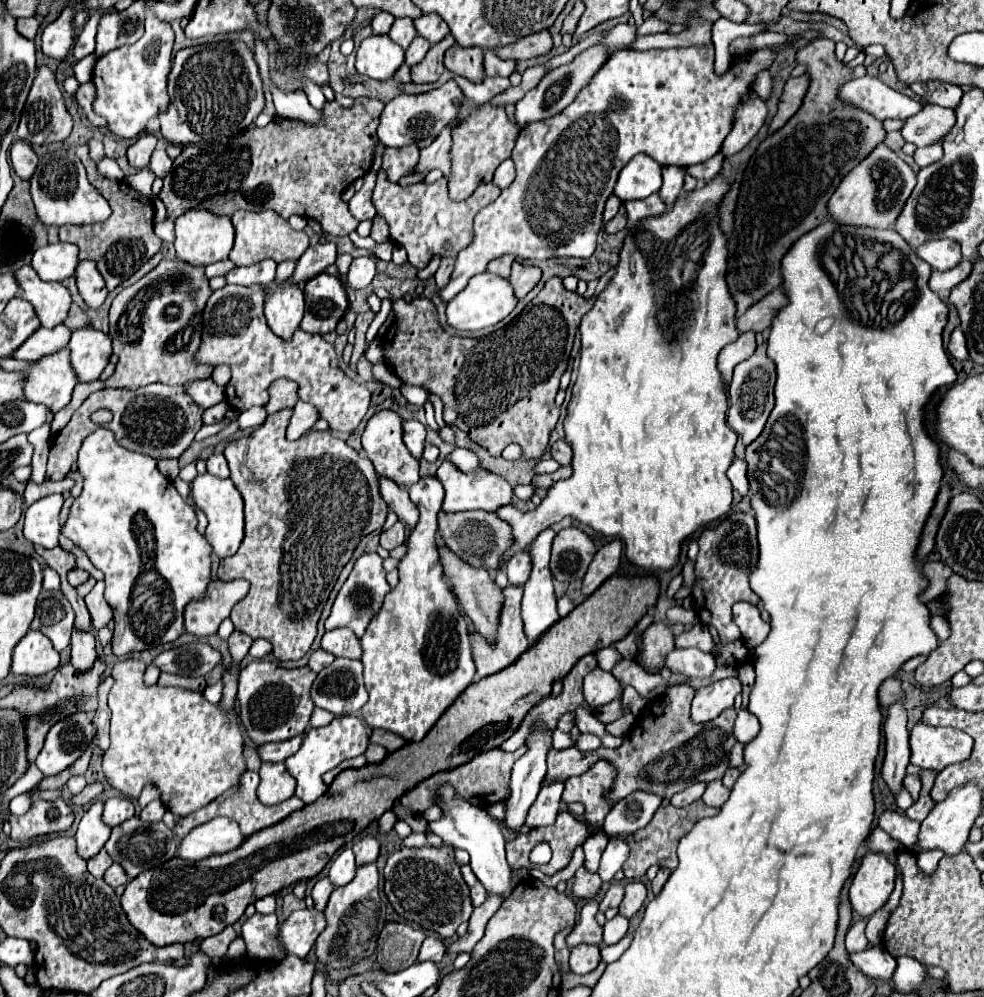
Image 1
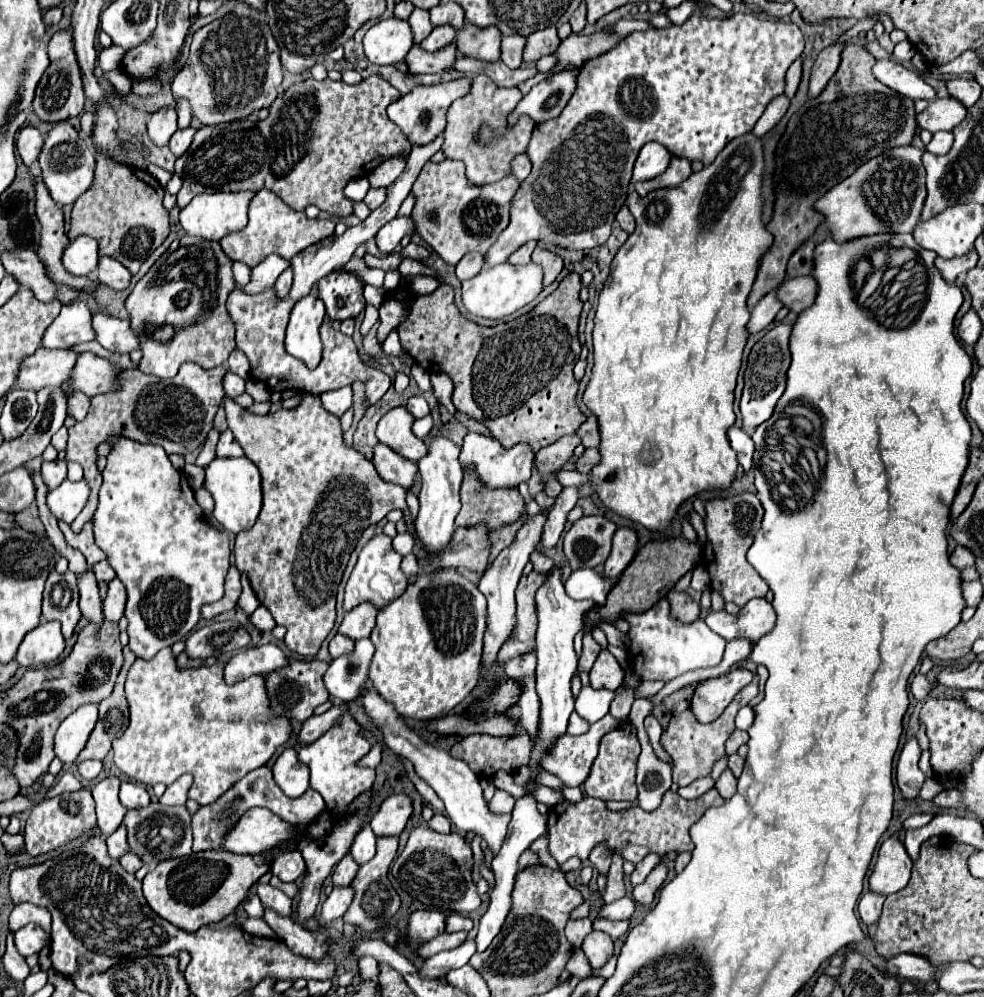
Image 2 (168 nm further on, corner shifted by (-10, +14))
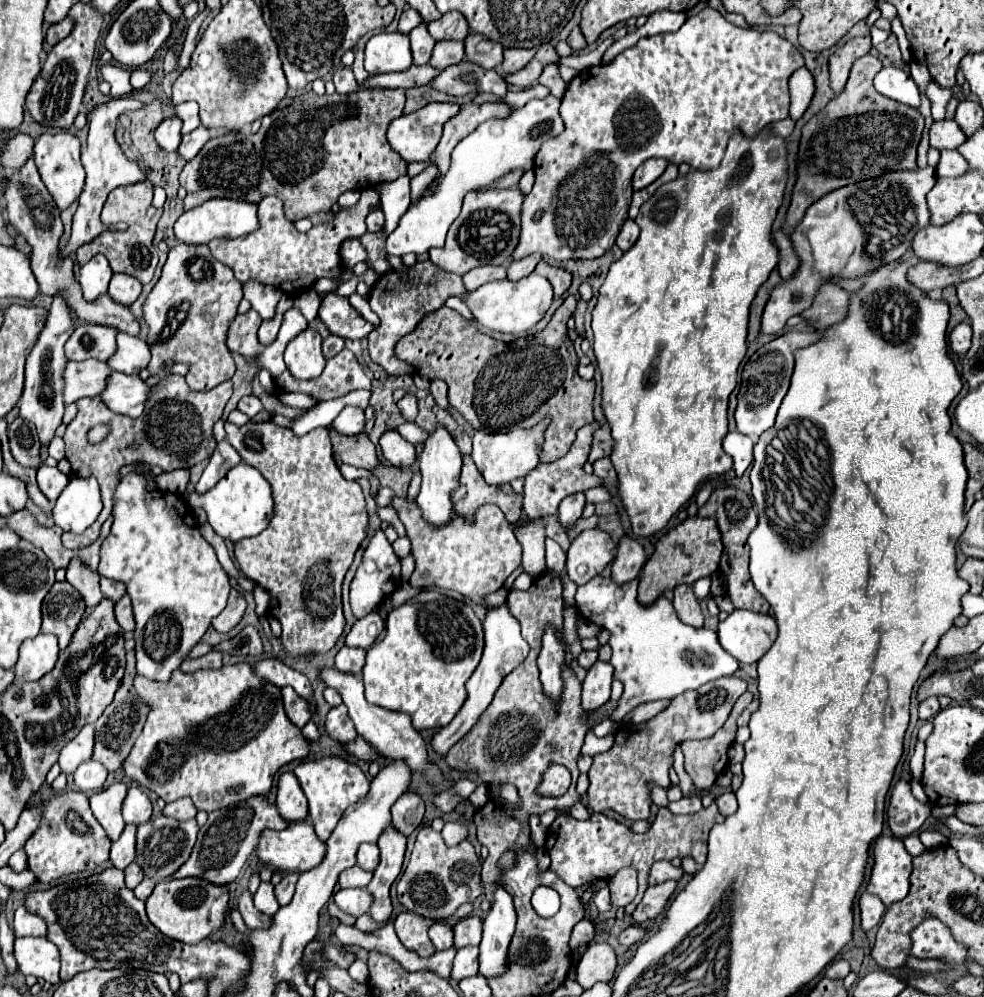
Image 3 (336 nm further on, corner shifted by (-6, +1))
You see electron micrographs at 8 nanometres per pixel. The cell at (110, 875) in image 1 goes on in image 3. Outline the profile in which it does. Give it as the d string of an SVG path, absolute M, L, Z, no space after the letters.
M130 863L124 869L124 873L126 873L126 887L130 887L130 889L134 889L144 879L144 873L142 873L142 869L136 863Z

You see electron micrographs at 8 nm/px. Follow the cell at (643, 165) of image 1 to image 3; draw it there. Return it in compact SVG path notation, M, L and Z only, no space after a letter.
M648 159L648 161L644 161L634 173L634 179L632 179L634 189L638 191L638 189L644 189L650 183L654 183L666 171L666 167L668 167L666 159Z

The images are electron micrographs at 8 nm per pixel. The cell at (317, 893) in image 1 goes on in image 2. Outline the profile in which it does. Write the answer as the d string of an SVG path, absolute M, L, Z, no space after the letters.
M346 854L346 856L336 864L336 868L334 868L334 872L332 872L334 884L348 886L348 884L354 880L358 868L360 868L360 864L356 864L356 860L354 860L350 854Z

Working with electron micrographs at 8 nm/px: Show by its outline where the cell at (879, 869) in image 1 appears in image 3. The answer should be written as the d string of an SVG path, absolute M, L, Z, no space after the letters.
M880 837L874 847L874 867L866 891L878 895L884 905L902 901L910 891L912 857L898 837Z

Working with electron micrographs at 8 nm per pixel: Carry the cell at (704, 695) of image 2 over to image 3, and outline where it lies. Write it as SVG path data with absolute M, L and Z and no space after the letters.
M722 677L716 681L710 681L694 691L686 691L678 697L674 697L670 701L670 705L658 713L654 719L642 723L642 725L622 725L618 729L614 747L606 753L598 753L594 755L594 763L588 771L590 777L590 787L588 787L588 809L602 813L602 811L614 811L618 815L622 815L624 819L648 819L650 815L650 791L646 789L648 781L656 781L662 787L670 785L668 779L668 769L672 765L672 749L676 743L682 743L686 739L706 739L712 737L728 719L736 699L746 691L746 681L738 679L738 677Z

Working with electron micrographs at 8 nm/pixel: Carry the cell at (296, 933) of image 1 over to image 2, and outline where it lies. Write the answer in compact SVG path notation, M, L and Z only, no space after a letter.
M334 886L332 894L328 896L328 900L322 906L320 918L324 922L332 922L332 920L344 916L348 906L352 904L352 900L354 900L354 888L352 886Z

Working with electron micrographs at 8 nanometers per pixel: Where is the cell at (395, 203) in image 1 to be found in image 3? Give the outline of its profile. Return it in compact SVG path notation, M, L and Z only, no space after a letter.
M518 187L498 191L470 191L462 203L458 219L452 223L446 243L440 249L430 249L430 261L440 269L464 275L480 265L504 265L512 255L520 235L520 207L524 195Z

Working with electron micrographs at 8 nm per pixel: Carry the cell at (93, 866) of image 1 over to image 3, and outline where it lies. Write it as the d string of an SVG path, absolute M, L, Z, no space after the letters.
M126 825L120 839L112 843L110 861L116 869L126 869L134 861L134 845L136 845L136 825Z

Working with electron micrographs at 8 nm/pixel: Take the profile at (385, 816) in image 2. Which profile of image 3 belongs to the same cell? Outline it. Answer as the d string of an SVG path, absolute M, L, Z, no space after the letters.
M404 793L392 805L392 827L402 831L402 835L410 835L424 817L424 803L416 793Z

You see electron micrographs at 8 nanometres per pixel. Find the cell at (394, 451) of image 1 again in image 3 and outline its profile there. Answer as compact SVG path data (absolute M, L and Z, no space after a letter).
M388 429L382 433L380 437L380 447L382 447L382 455L384 459L400 469L408 469L414 465L416 461L416 451L414 445L410 445L406 439L402 439L402 435L398 435L396 429Z

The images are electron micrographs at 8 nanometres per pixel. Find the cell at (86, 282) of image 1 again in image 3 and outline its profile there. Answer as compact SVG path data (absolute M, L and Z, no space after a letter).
M114 273L112 279L110 279L110 287L108 287L108 295L122 303L122 305L130 305L138 299L142 291L142 283L126 273Z

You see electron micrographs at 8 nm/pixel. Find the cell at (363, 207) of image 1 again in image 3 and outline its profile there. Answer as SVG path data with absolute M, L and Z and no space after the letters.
M372 209L370 215L366 217L366 225L370 233L378 233L378 229L382 229L384 225L384 213L380 209Z

